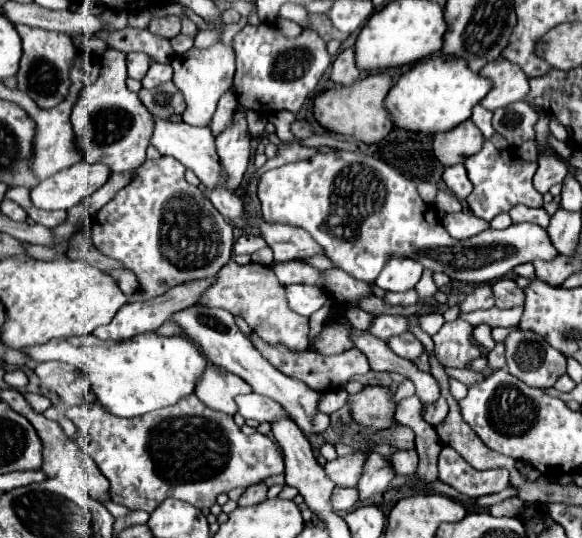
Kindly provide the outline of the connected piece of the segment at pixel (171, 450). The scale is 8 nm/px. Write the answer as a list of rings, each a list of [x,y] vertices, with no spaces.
[[[194,393],[186,395],[186,399],[180,399],[176,405],[152,411],[150,415],[140,415],[138,419],[108,415],[100,403],[72,407],[66,411],[66,417],[78,427],[76,443],[80,449],[92,455],[102,475],[110,481],[112,501],[128,509],[152,513],[158,503],[168,497],[182,499],[198,509],[210,509],[220,493],[228,493],[234,487],[250,487],[284,471],[282,453],[270,437],[260,433],[244,435],[230,415],[206,407]]]

